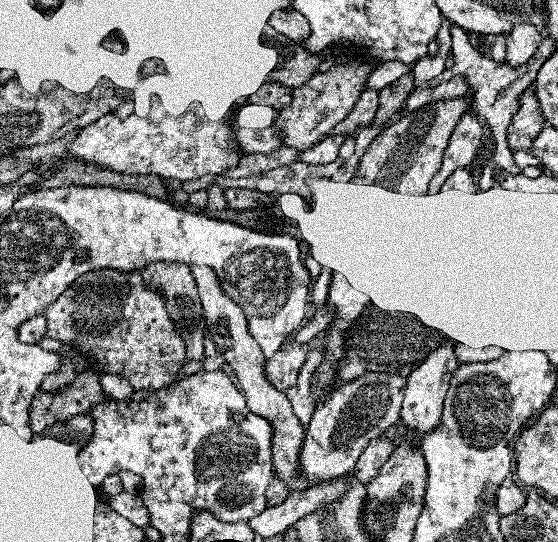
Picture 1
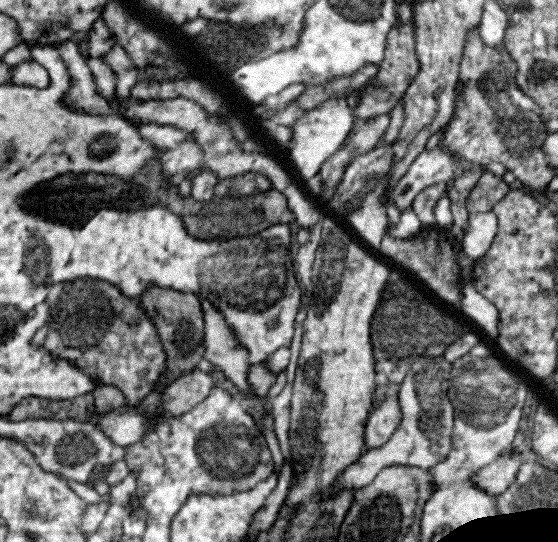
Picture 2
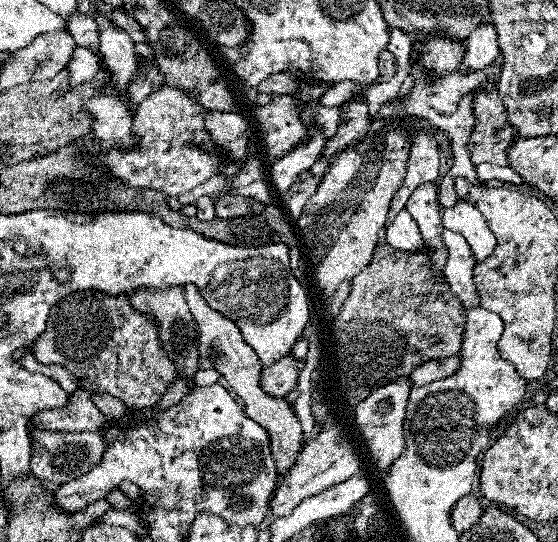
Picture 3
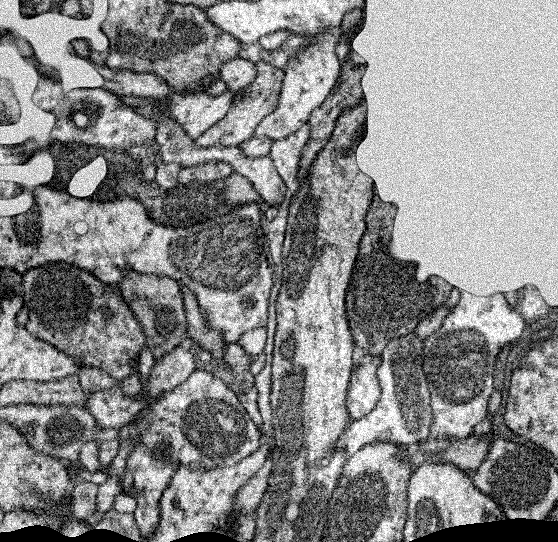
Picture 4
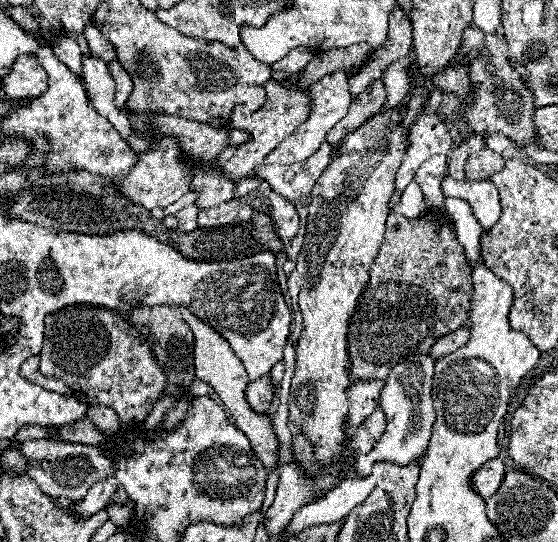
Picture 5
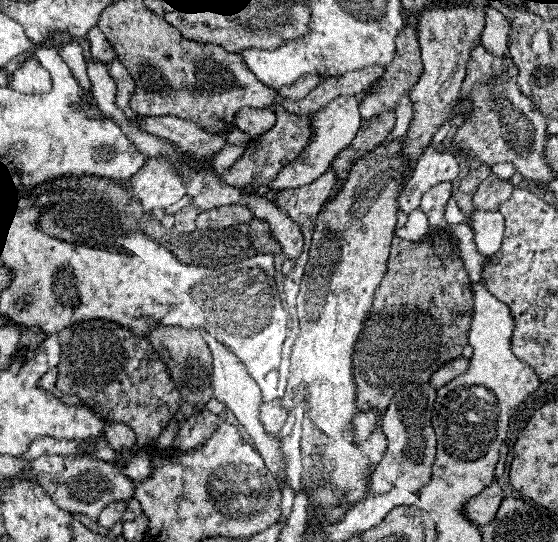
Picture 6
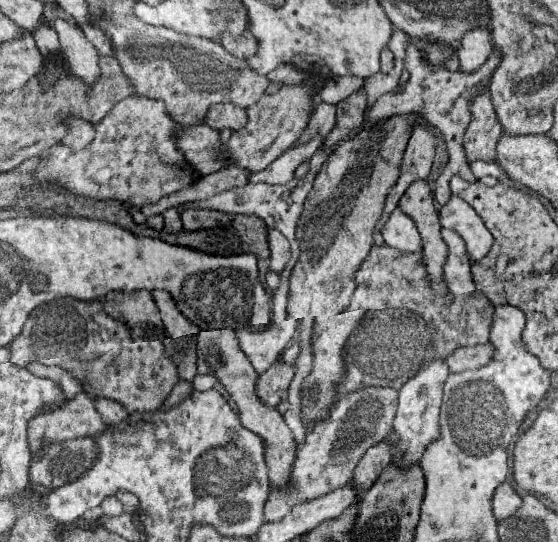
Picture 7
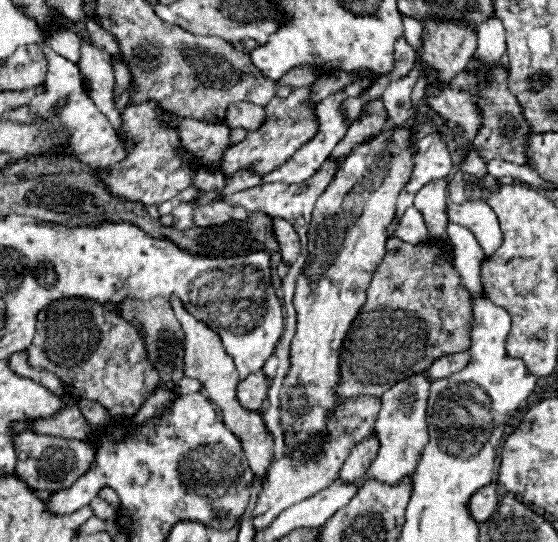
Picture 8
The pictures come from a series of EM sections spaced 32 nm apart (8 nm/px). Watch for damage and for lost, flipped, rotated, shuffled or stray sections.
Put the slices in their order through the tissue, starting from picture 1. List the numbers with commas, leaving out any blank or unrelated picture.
1, 7, 3, 8, 5, 6, 2, 4

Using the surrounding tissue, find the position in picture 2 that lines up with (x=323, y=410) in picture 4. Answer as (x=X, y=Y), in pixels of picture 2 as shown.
(x=341, y=436)

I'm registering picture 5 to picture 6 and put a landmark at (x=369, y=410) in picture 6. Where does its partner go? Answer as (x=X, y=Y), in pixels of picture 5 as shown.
(x=368, y=386)

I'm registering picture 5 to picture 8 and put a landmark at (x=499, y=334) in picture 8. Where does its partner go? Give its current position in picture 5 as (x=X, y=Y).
(x=503, y=308)

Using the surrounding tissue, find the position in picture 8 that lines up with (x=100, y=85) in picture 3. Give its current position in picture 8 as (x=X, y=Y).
(x=80, y=94)

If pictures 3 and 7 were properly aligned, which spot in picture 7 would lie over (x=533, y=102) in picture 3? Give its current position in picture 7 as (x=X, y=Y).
(x=526, y=101)

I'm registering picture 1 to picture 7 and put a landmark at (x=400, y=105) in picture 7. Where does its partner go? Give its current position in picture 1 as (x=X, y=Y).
(x=447, y=93)

